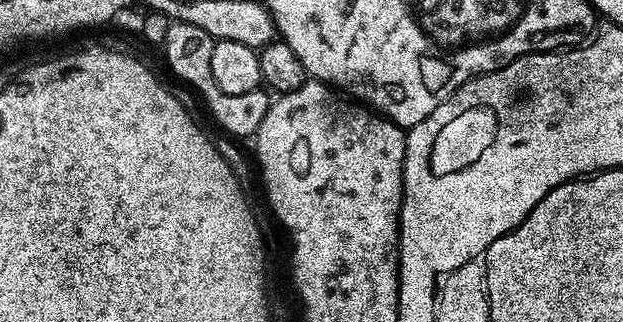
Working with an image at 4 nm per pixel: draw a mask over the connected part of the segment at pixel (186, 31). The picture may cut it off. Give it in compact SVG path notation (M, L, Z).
M176 20L170 21L167 36L163 45L165 58L177 78L182 78L193 90L201 93L203 101L209 105L213 118L229 134L237 138L256 135L259 124L263 124L263 116L267 116L271 98L264 89L258 88L251 92L243 92L243 96L231 96L215 84L215 76L211 76L211 48L215 39L207 36L203 28L195 28L195 24L187 24Z

